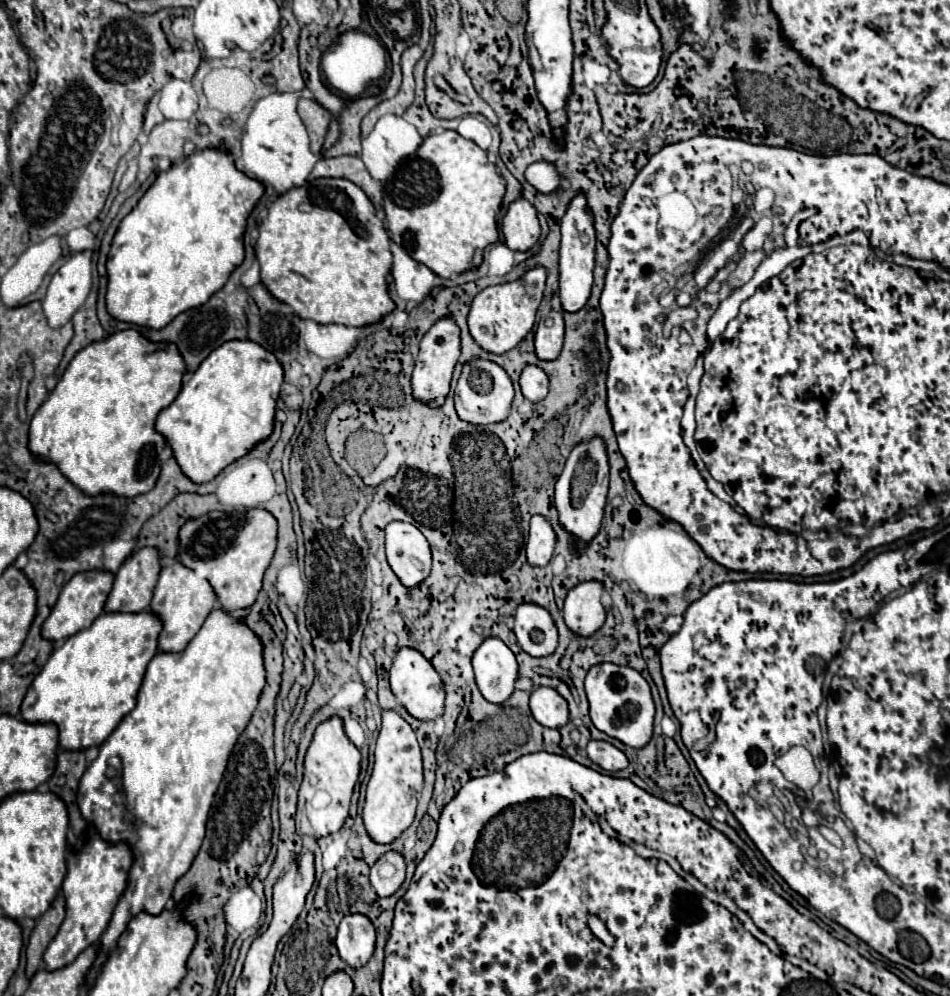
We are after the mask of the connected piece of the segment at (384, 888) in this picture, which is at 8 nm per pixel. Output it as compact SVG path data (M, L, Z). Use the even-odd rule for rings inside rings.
M398 852L384 854L370 870L370 884L382 898L392 896L406 878L406 864Z

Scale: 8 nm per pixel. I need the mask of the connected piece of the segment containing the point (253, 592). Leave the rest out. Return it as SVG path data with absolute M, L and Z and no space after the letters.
M252 508L246 512L208 512L198 520L190 520L180 530L180 546L178 546L178 560L188 568L200 572L216 590L218 602L226 612L234 612L238 608L248 608L258 598L262 590L264 572L270 566L274 552L278 546L278 522L276 518L264 508Z

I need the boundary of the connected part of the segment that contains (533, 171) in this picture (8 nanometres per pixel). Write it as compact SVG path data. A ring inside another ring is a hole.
M534 162L526 170L526 180L542 194L552 194L562 188L564 176L560 176L558 168L550 162Z

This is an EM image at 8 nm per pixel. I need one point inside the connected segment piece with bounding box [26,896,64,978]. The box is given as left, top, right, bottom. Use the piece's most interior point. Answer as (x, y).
(47, 925)

